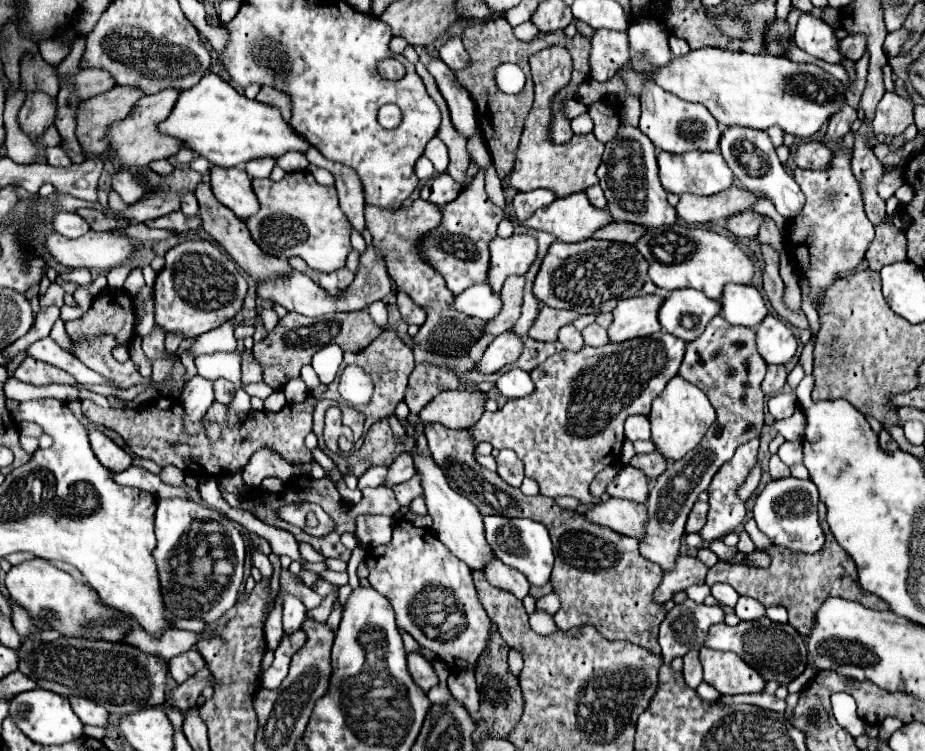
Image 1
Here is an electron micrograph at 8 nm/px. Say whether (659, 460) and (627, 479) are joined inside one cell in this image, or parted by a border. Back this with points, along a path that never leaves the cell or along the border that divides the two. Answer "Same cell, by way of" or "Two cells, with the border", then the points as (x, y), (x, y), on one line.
Two cells, with the border (630, 465), (634, 466), (634, 468), (639, 468), (640, 470), (643, 470), (651, 478), (651, 481), (653, 483)

